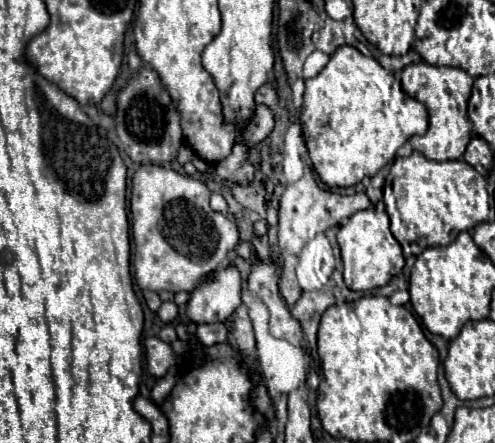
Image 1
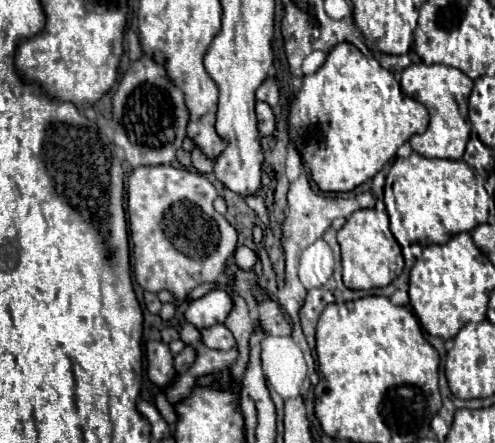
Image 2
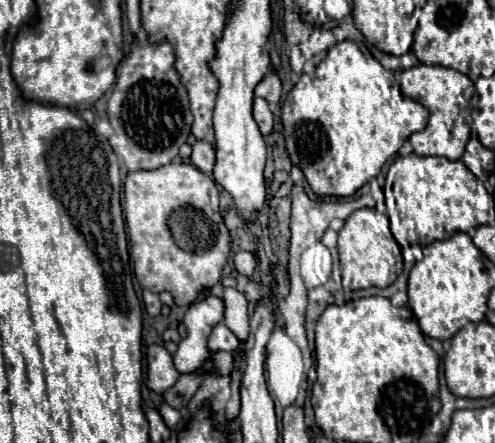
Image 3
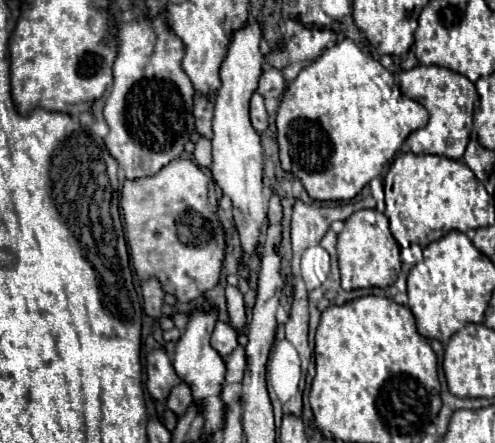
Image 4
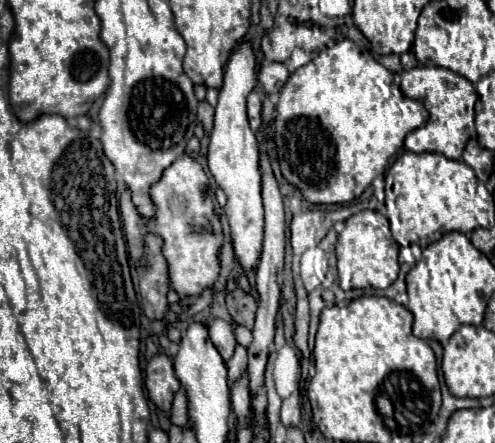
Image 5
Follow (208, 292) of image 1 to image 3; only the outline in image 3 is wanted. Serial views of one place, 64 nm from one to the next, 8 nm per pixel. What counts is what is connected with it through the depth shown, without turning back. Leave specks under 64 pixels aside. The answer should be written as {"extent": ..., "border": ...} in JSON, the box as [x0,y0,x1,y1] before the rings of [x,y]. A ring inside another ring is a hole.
{"extent":[174,296,224,374],"border":[[[216,296],[194,302],[186,316],[186,338],[180,340],[174,354],[174,366],[180,374],[200,374],[204,364],[210,360],[212,350],[208,348],[208,336],[212,328],[224,318],[224,302]]]}

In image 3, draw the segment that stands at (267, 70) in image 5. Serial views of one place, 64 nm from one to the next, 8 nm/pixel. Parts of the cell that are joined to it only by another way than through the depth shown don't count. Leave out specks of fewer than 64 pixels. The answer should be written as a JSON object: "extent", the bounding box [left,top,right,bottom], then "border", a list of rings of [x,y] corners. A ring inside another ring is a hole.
{"extent":[256,72,282,102],"border":[[[268,72],[262,82],[256,86],[256,96],[268,100],[268,102],[278,102],[282,94],[282,82],[276,72]]]}

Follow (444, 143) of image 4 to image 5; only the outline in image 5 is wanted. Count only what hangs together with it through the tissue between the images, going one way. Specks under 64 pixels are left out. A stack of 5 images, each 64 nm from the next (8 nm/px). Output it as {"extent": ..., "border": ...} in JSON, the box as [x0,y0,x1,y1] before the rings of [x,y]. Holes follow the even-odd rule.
{"extent":[400,66,478,160],"border":[[[416,66],[412,70],[404,70],[400,74],[402,78],[402,92],[408,98],[420,100],[426,110],[430,112],[430,118],[424,126],[412,130],[406,140],[404,146],[410,152],[438,152],[444,154],[446,158],[458,160],[464,152],[464,146],[467,142],[475,138],[475,110],[474,106],[478,100],[478,92],[474,88],[472,82],[468,82],[466,78],[454,74],[452,70],[446,68],[428,68],[428,66]]]}

